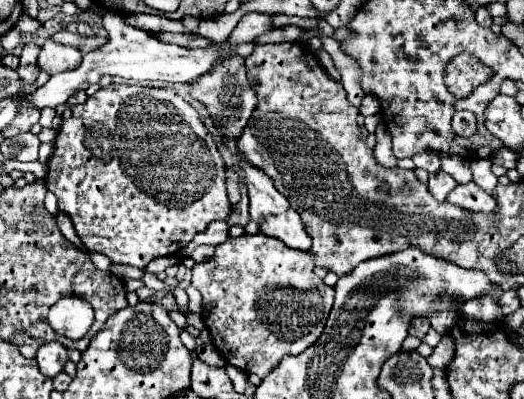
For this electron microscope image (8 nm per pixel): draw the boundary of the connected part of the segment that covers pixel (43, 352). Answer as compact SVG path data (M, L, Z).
M58 341L42 345L38 349L38 353L36 353L36 361L38 361L40 373L44 373L50 379L56 377L60 371L64 371L68 355L70 355L70 351L62 343L58 343Z

